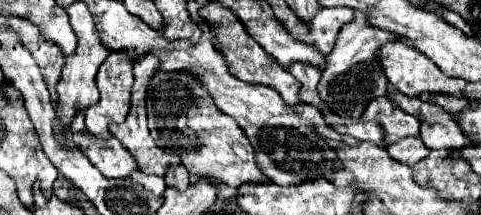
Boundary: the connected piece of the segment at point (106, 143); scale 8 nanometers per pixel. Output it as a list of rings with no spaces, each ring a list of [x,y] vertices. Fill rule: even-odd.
[[[81,112],[73,118],[71,138],[73,138],[75,146],[81,148],[81,152],[89,158],[89,162],[103,176],[129,178],[133,172],[139,170],[139,166],[137,166],[135,158],[131,156],[131,152],[123,144],[119,144],[117,138],[101,140],[101,138],[95,138],[93,134],[85,132],[85,124],[83,124],[83,114]]]

